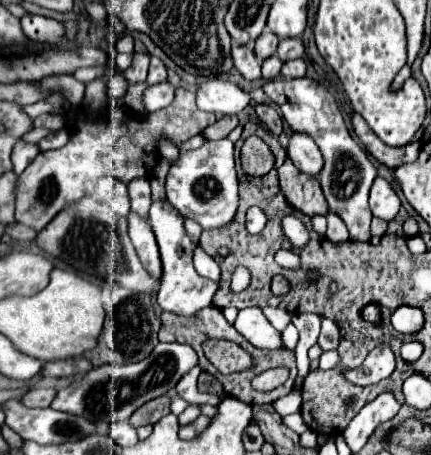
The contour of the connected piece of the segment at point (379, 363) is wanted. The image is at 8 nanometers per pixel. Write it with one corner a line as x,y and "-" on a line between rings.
376,346
366,362
362,362
360,368
356,368
356,384
377,384
388,378
395,368
395,355
390,346

